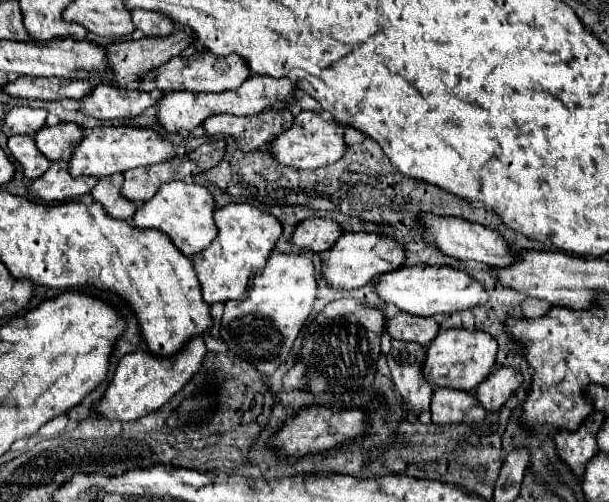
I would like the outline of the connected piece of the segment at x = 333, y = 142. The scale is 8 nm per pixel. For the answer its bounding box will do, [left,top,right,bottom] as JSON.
[269,112,345,168]

